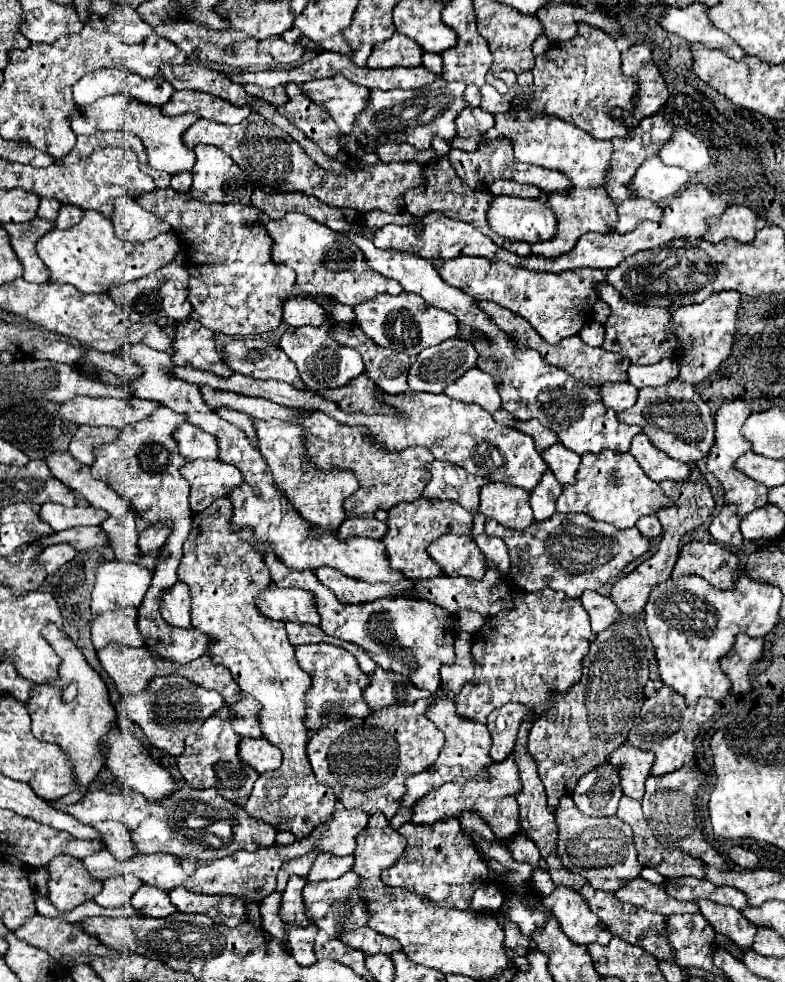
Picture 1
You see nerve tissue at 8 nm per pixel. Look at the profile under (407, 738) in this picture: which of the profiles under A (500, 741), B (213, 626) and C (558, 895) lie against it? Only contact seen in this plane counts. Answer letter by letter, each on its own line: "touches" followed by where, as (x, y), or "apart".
A: apart
B: touches (313, 770)
C: apart

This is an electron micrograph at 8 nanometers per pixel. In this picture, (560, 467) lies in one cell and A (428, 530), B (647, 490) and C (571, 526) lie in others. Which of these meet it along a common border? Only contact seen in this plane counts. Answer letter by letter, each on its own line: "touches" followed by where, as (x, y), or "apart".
A: apart
B: touches (575, 472)
C: apart

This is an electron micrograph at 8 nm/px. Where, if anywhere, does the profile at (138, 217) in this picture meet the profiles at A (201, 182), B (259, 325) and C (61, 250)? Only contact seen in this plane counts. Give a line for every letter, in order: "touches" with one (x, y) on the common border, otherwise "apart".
A: apart
B: touches (153, 213)
C: touches (134, 241)

